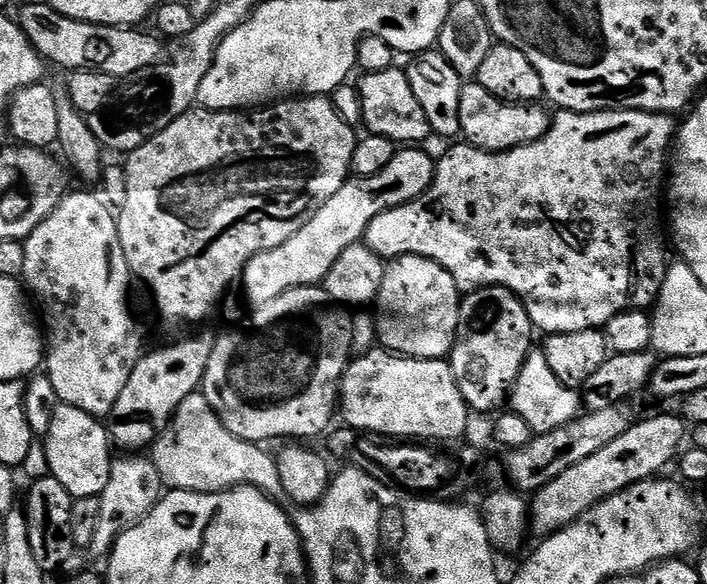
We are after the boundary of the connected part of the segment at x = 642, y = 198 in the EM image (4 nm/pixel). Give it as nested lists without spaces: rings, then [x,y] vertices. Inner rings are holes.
[[[625,108],[619,110],[609,110],[606,112],[565,112],[563,110],[557,111],[551,117],[546,134],[542,138],[538,138],[529,144],[523,144],[517,148],[511,148],[508,152],[487,152],[481,148],[473,148],[467,142],[457,143],[450,150],[450,154],[446,154],[446,158],[442,158],[436,165],[436,173],[432,179],[432,185],[424,191],[418,198],[414,198],[410,202],[406,202],[402,206],[398,206],[394,210],[386,210],[382,214],[378,214],[378,218],[374,218],[374,222],[370,222],[370,226],[364,231],[363,243],[370,246],[370,250],[374,250],[374,254],[383,256],[385,261],[391,262],[398,259],[399,256],[425,256],[434,262],[438,262],[438,266],[442,266],[442,270],[446,270],[454,278],[454,282],[458,286],[458,290],[462,294],[470,292],[477,292],[479,288],[485,286],[495,286],[497,288],[509,288],[511,292],[520,297],[524,301],[524,309],[528,311],[528,316],[532,320],[533,325],[537,329],[541,328],[541,333],[551,334],[553,332],[573,332],[574,330],[590,330],[591,328],[603,329],[606,324],[610,322],[616,315],[623,312],[630,312],[634,310],[648,310],[656,303],[656,296],[662,290],[662,282],[668,273],[668,265],[670,257],[668,252],[664,249],[664,240],[666,244],[666,232],[660,229],[660,204],[662,208],[662,193],[666,188],[666,169],[670,164],[669,149],[673,147],[674,137],[678,132],[678,124],[671,115],[663,112],[639,112],[638,110],[626,110]]]

